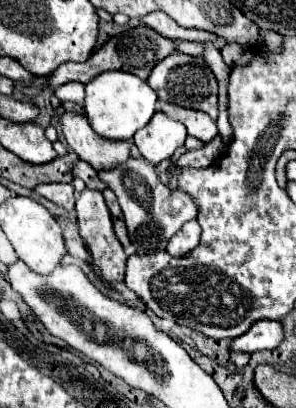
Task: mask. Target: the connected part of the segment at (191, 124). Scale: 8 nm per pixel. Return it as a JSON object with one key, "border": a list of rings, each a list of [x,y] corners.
{"border":[[[159,103],[159,109],[163,113],[167,113],[171,119],[181,121],[191,137],[197,137],[197,139],[207,143],[207,141],[211,141],[217,135],[215,121],[207,113],[203,113],[203,111],[183,109],[183,107],[177,107],[173,103]]]}

